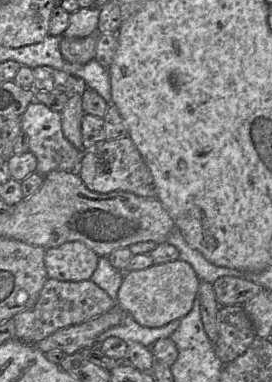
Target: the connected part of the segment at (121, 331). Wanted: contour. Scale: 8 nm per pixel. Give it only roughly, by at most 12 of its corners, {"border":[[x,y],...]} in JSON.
{"border":[[130,316],[100,335],[100,342],[117,337],[126,343],[151,347],[169,338],[179,325],[176,319],[163,327],[149,328]]}

